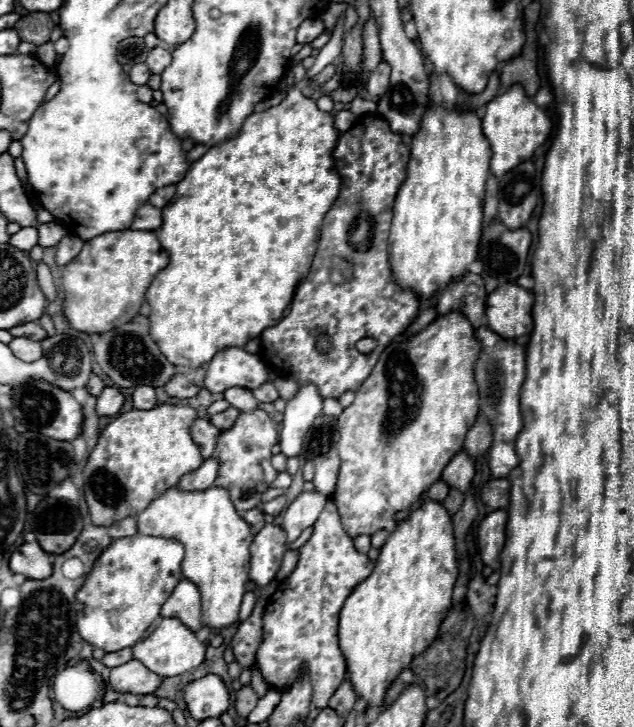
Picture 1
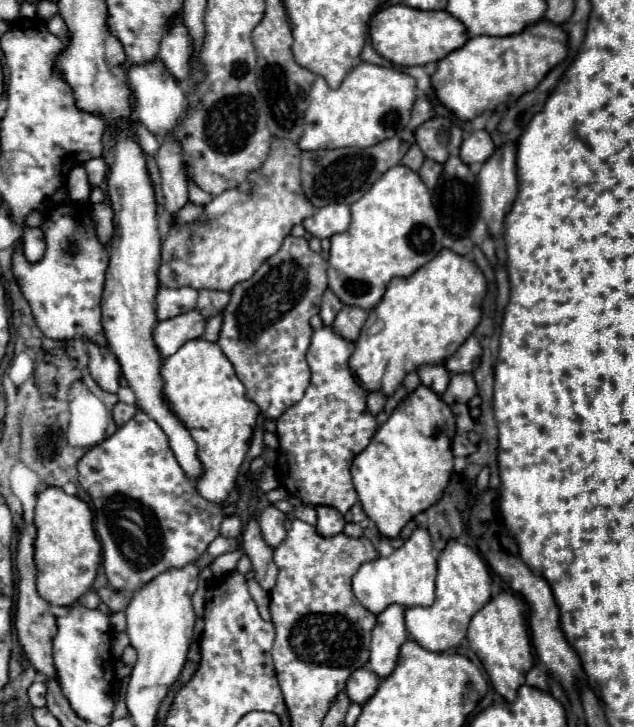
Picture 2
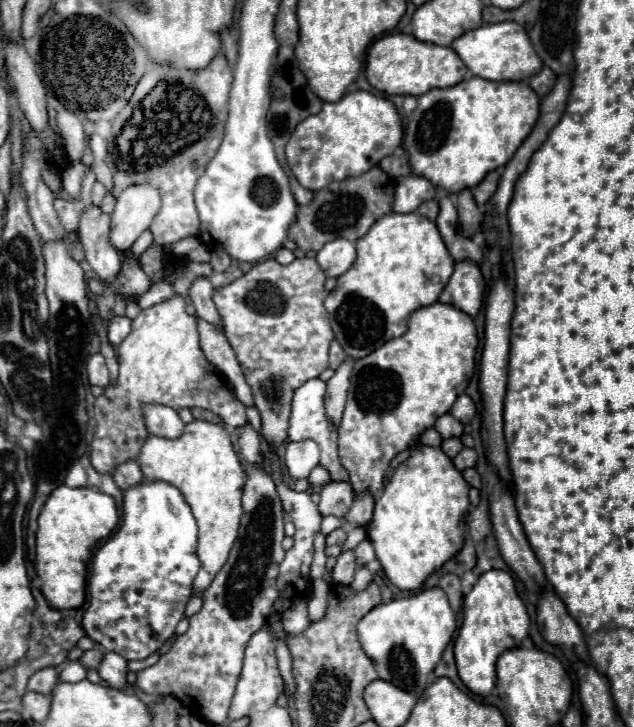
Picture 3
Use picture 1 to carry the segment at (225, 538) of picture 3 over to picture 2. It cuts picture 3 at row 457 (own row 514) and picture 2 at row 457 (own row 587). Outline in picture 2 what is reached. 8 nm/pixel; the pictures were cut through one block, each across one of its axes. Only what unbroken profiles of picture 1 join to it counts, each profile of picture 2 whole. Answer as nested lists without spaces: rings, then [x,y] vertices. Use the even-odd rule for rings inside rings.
[[[202,338],[188,340],[176,354],[168,356],[160,374],[164,380],[166,402],[198,446],[198,460],[202,462],[204,472],[196,478],[196,490],[202,498],[224,504],[236,486],[260,410],[246,398],[244,384],[238,380],[234,366],[222,354],[218,344]]]

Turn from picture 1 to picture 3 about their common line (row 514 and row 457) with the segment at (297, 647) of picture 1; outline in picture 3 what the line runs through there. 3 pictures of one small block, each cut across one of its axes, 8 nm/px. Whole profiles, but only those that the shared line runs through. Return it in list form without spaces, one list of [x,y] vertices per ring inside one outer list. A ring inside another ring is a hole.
[[[312,378],[304,382],[296,392],[292,400],[292,418],[290,418],[290,428],[288,428],[288,438],[290,440],[314,440],[320,446],[320,466],[328,472],[330,480],[346,480],[348,472],[344,470],[340,458],[338,458],[338,446],[336,446],[336,426],[328,422],[326,410],[324,410],[324,394],[326,394],[326,382],[320,378]]]

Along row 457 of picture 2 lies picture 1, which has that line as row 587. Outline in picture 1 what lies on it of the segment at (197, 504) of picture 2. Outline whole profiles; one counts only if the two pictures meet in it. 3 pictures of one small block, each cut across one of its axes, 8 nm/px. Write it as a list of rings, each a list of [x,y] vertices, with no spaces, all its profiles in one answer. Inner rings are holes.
[[[136,534],[132,538],[112,542],[100,554],[94,570],[76,594],[76,600],[82,604],[76,620],[80,636],[104,652],[132,648],[160,616],[160,608],[176,584],[184,580],[184,574],[180,572],[182,558],[184,546],[176,540],[160,536]]]

